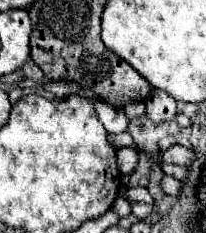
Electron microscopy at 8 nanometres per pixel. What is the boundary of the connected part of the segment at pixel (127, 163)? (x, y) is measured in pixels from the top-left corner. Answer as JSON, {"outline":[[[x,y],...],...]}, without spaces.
{"outline":[[[120,148],[118,150],[118,168],[124,176],[130,176],[136,170],[138,152],[134,148]]]}

